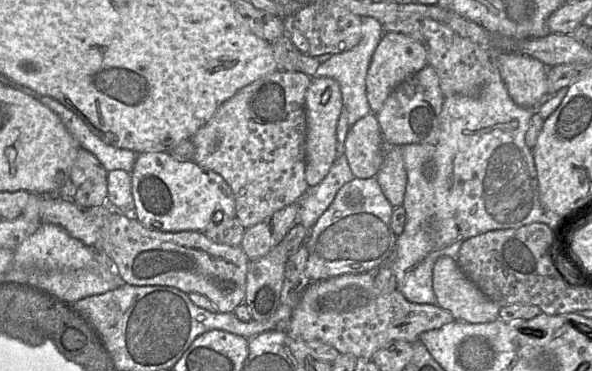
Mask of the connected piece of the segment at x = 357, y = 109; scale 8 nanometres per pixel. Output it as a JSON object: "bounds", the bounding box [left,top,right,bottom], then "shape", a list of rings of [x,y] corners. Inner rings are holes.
{"bounds":[313,17,384,127],"shape":[[[361,17],[361,20],[362,38],[359,43],[348,51],[333,54],[329,60],[318,66],[313,75],[314,78],[329,77],[339,83],[343,107],[348,113],[349,127],[371,113],[366,94],[366,75],[373,53],[384,34],[384,27],[376,19],[372,17]]]}

